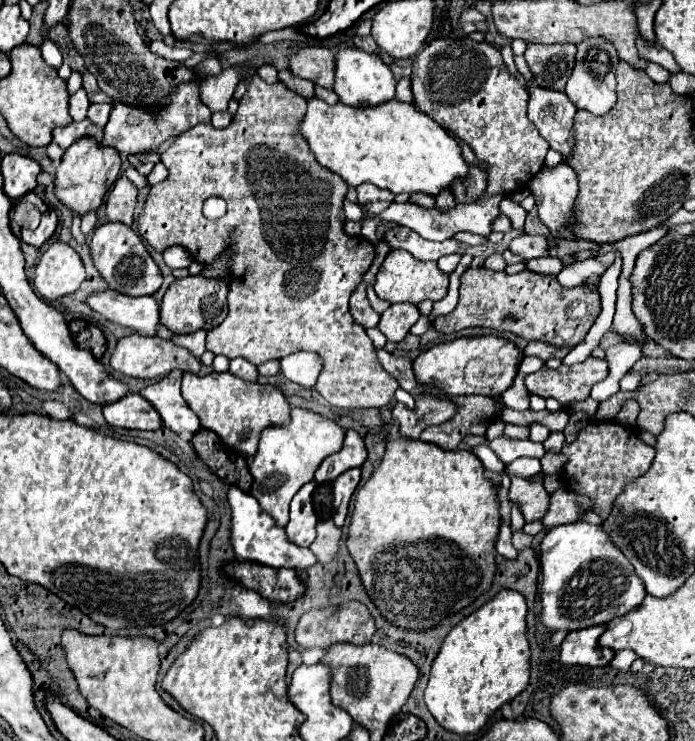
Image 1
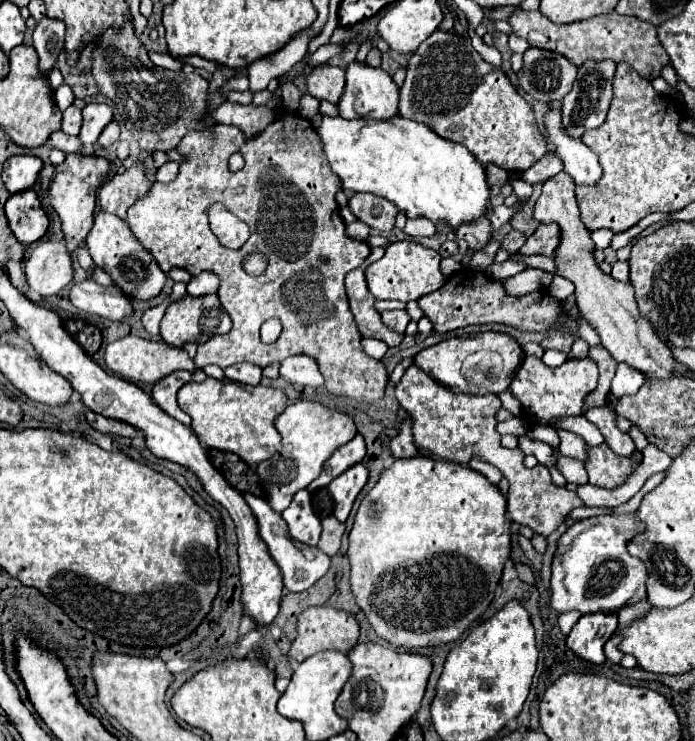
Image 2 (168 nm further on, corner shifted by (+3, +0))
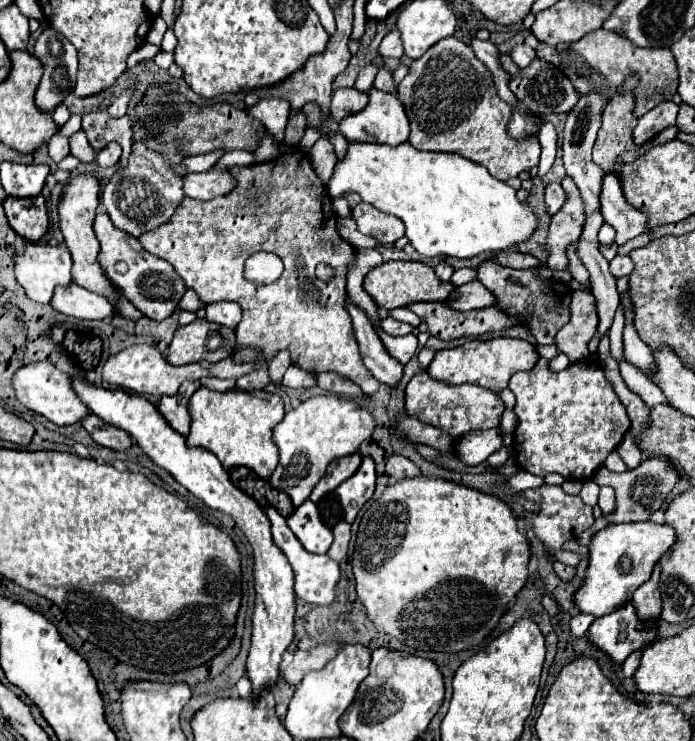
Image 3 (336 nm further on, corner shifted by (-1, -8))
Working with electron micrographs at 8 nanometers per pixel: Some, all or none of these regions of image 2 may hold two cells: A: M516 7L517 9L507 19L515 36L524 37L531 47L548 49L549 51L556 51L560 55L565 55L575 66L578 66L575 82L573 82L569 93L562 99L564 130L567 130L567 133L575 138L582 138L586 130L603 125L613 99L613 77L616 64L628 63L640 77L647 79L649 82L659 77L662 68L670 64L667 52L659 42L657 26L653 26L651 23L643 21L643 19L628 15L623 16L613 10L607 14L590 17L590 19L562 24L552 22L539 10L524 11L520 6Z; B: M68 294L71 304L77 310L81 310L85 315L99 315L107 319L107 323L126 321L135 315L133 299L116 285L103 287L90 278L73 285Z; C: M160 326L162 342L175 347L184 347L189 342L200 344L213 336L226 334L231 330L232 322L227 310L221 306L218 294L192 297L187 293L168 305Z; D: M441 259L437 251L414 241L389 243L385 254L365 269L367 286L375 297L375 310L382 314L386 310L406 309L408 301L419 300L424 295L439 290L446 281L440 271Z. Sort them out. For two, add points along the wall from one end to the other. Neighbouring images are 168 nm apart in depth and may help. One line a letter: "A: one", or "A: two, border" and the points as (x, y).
A: two, border (615, 64), (610, 58), (600, 60), (588, 58), (578, 66)
B: one
C: one
D: two, border (375, 300), (396, 299), (406, 303)

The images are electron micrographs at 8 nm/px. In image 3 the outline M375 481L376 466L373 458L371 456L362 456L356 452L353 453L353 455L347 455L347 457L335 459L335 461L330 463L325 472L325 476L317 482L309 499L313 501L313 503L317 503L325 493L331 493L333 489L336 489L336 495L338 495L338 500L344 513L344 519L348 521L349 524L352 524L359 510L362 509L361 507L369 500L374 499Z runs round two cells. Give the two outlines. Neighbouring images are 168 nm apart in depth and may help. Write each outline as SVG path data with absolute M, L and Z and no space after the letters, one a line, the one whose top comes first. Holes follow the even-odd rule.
M358 452L353 453L353 455L347 455L347 457L335 459L328 466L325 476L315 485L309 499L313 503L317 503L325 493L331 493L333 489L344 483L346 479L350 479L351 475L354 475L359 470L361 462L362 455Z
M362 456L359 470L336 488L336 495L349 524L355 521L359 510L369 500L374 499L376 488L376 466L371 456Z

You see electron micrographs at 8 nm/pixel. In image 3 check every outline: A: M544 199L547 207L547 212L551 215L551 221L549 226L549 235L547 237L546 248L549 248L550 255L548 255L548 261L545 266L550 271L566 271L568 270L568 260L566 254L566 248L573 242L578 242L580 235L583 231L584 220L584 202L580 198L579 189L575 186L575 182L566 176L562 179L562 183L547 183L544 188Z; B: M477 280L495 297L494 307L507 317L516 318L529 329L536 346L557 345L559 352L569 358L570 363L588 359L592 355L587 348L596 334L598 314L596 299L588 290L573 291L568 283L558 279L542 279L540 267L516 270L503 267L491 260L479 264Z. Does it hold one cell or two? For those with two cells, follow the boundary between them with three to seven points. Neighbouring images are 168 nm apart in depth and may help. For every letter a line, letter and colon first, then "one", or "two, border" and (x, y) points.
A: two, border (561, 183), (562, 189), (566, 194), (565, 202), (551, 216)
B: two, border (573, 291), (569, 304), (570, 317), (556, 334), (555, 343)

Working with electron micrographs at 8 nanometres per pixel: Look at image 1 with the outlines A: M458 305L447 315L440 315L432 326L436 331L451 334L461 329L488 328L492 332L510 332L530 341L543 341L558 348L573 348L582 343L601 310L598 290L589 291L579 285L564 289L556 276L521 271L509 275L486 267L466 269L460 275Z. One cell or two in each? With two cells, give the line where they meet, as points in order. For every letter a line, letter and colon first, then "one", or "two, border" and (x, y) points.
A: one

